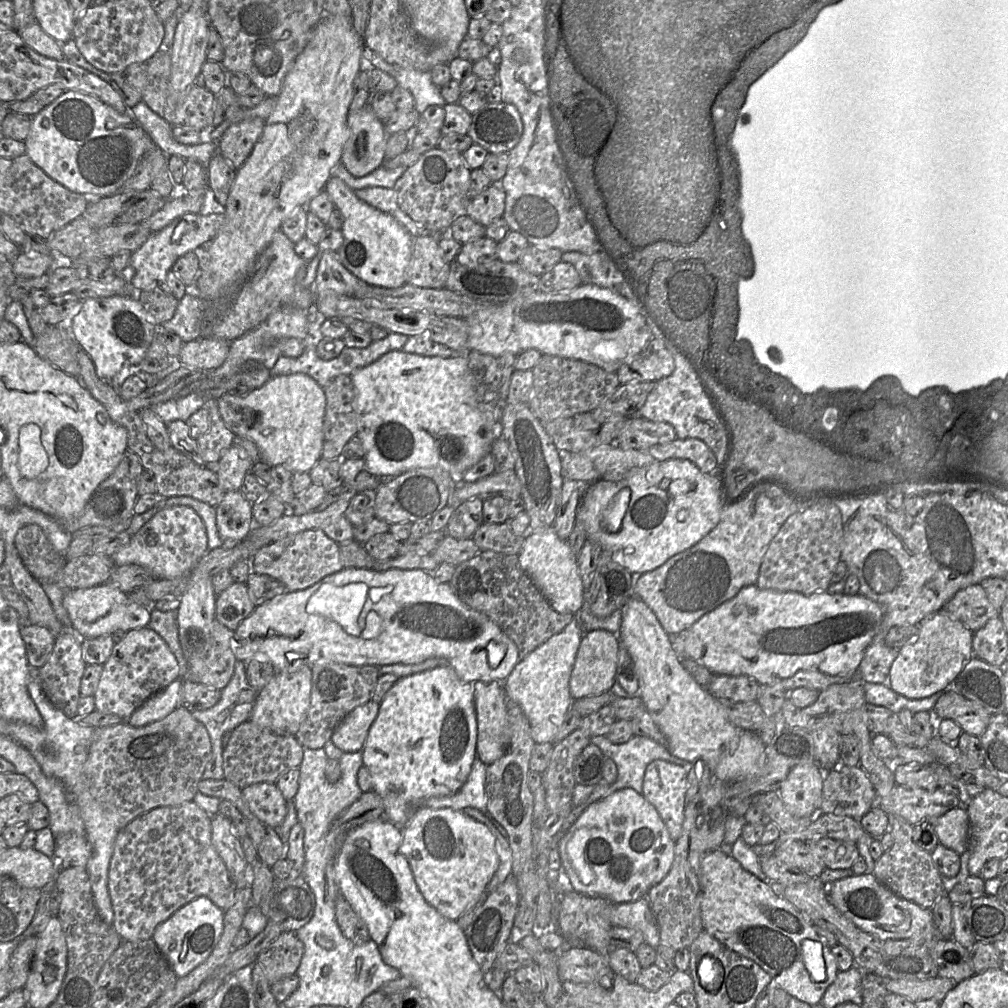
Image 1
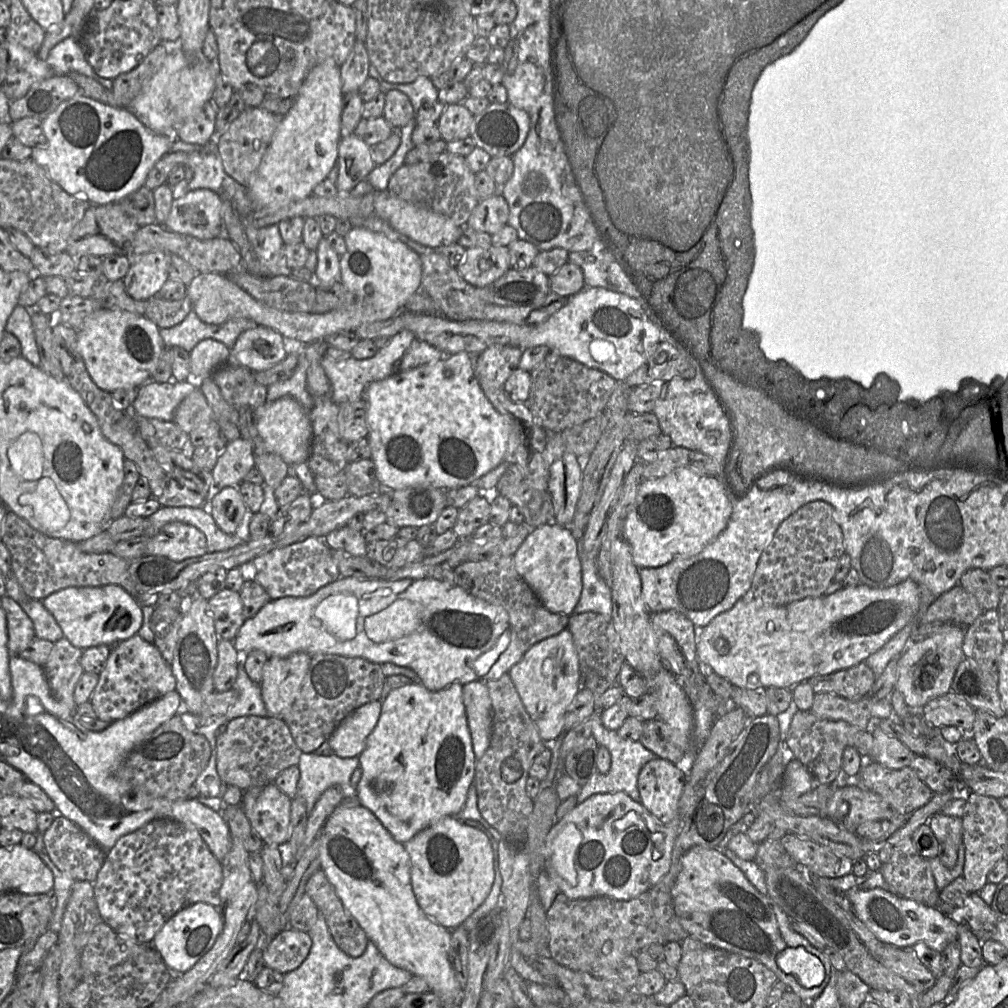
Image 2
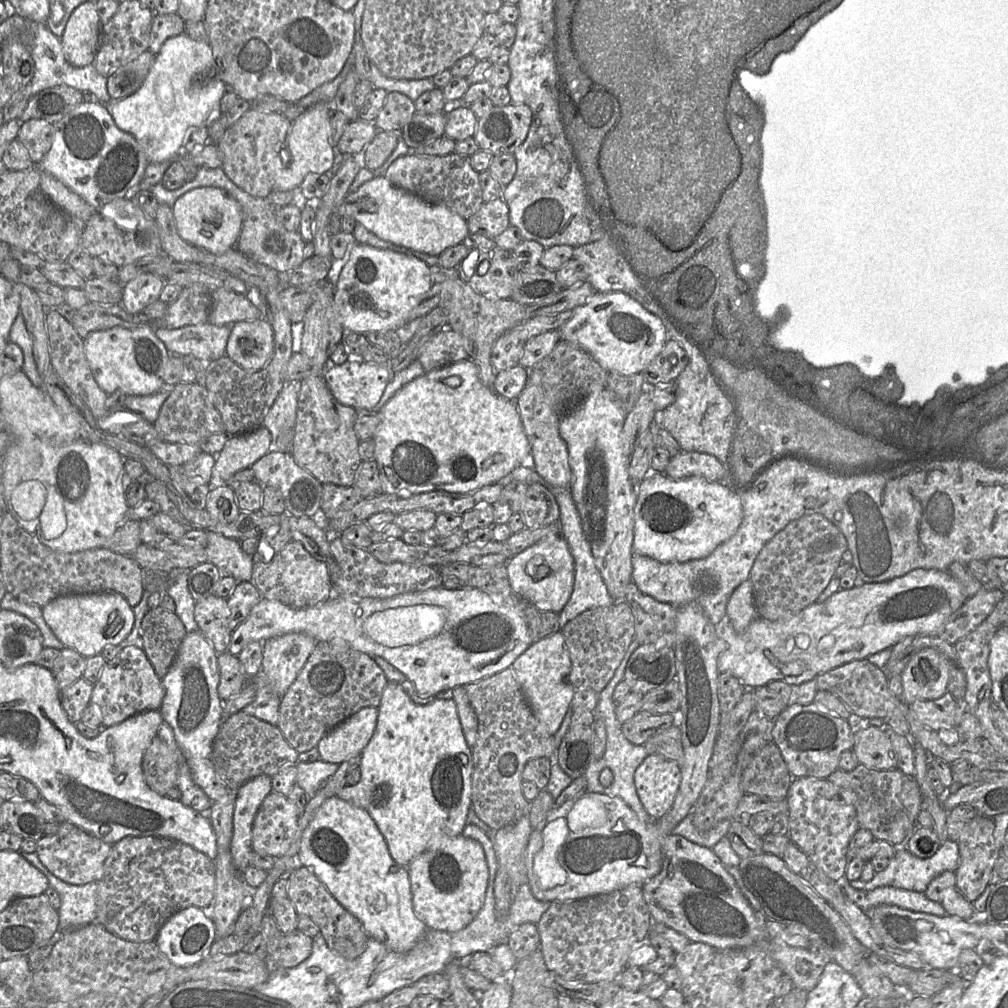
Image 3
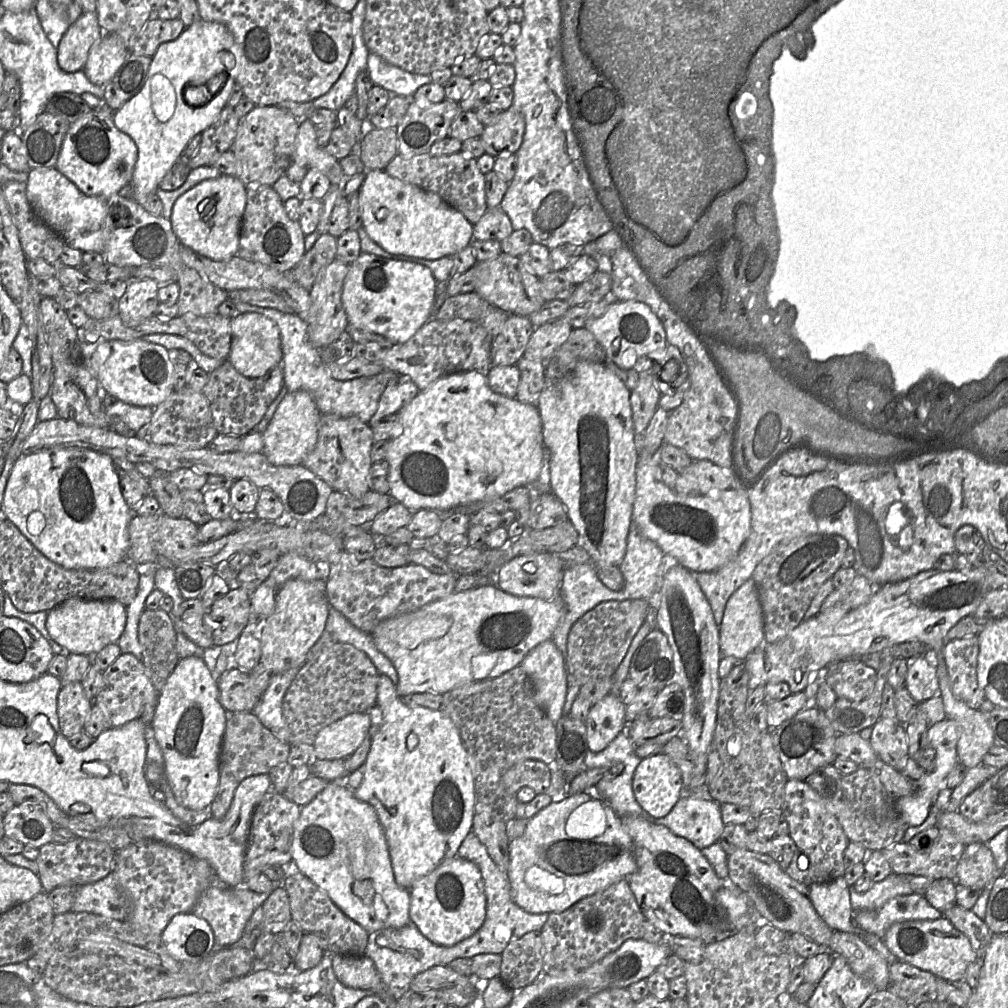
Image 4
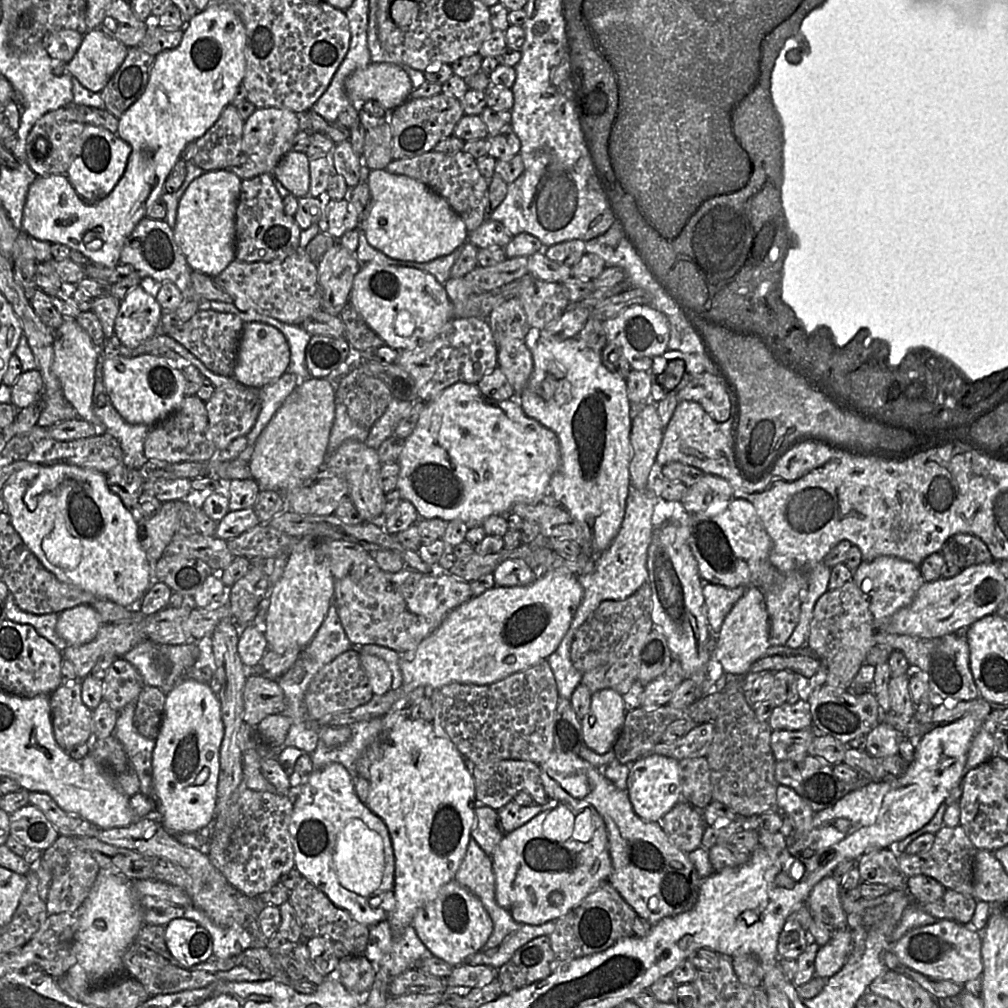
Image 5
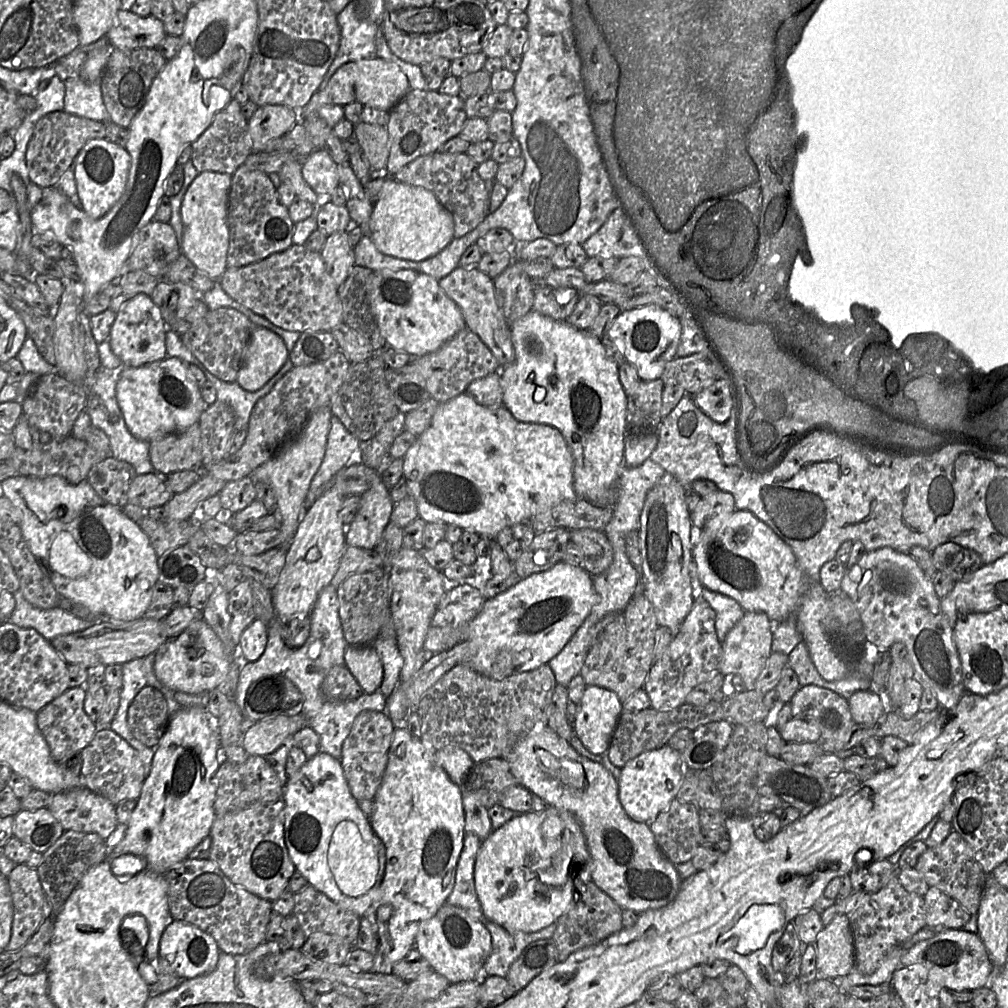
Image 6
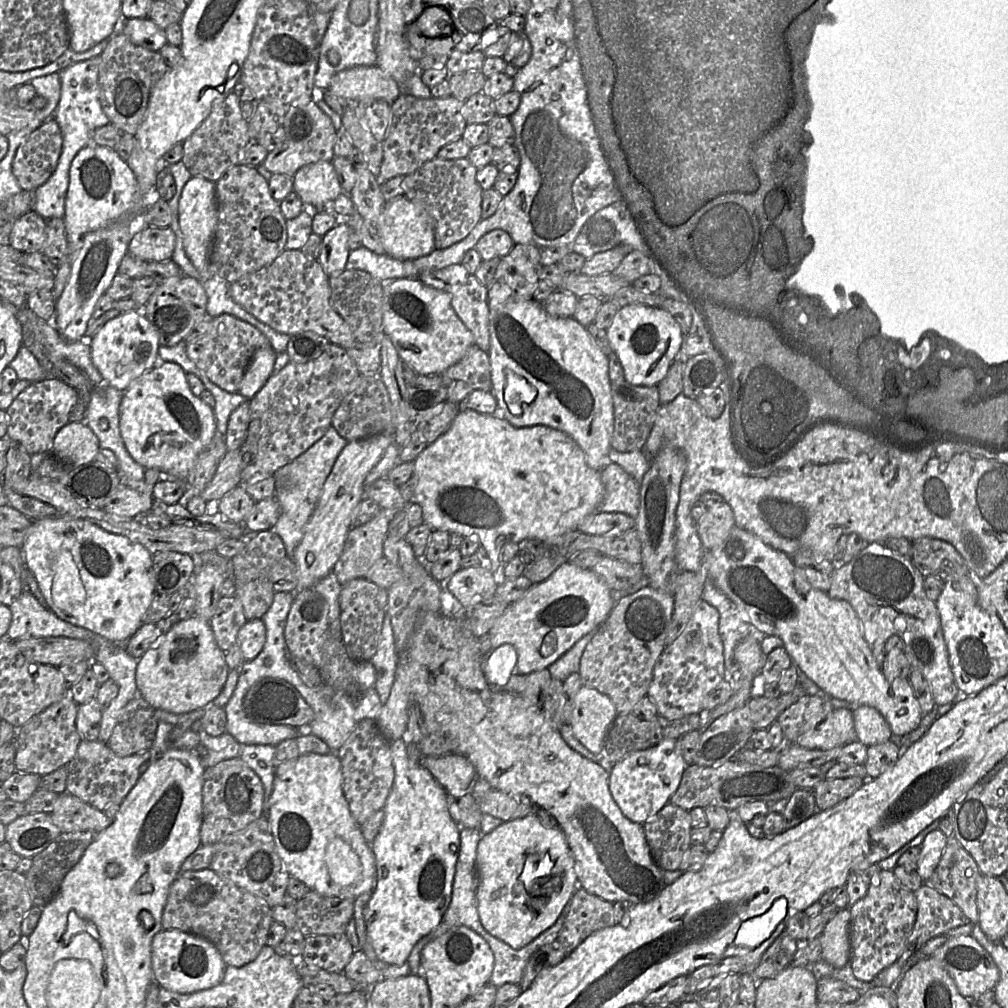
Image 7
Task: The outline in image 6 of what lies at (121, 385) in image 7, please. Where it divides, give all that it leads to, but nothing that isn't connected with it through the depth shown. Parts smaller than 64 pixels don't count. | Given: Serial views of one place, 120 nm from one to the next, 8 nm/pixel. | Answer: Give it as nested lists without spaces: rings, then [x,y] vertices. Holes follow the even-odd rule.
[[[139,293],[130,298],[116,313],[108,343],[123,366],[138,367],[168,357],[165,345],[167,325],[151,296]]]

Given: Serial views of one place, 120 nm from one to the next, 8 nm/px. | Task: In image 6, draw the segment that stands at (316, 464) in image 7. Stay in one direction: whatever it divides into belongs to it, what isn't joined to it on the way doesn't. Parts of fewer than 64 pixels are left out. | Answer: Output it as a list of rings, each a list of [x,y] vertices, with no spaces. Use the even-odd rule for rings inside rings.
[[[332,416],[323,462],[313,477],[304,502],[307,511],[321,495],[320,488],[343,469],[354,452],[360,449],[361,441],[352,435],[339,418]]]

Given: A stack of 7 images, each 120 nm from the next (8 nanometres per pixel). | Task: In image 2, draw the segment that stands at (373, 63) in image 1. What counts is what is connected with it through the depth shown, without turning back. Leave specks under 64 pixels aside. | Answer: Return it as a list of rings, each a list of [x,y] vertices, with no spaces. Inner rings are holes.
[[[370,65],[369,76],[379,82],[384,92],[399,90],[405,93],[409,97],[415,113],[425,102],[434,102],[439,99],[439,90],[433,85],[431,79],[426,76],[420,76],[412,83],[389,83],[381,77],[374,65]]]

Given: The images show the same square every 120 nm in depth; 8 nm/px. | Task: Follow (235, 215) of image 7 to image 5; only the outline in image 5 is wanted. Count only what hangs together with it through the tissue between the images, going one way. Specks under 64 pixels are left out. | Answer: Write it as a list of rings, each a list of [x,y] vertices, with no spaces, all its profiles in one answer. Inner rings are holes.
[[[263,173],[241,180],[235,217],[235,259],[243,262],[270,262],[294,253],[300,248],[302,229],[294,217],[285,213],[283,198],[276,189],[271,174]]]

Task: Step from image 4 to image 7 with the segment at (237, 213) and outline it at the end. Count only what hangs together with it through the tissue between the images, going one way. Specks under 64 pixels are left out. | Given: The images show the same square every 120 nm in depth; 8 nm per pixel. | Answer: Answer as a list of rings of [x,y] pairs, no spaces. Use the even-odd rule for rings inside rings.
[[[192,176],[183,187],[179,199],[178,212],[186,255],[200,274],[202,280],[208,279],[211,277],[208,272],[208,256],[218,222],[215,183],[203,177]]]

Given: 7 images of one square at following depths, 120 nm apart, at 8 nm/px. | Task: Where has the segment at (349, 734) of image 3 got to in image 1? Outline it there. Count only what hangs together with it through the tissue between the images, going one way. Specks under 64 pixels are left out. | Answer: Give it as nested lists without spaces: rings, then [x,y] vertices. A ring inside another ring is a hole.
[[[373,700],[356,707],[336,727],[331,741],[344,753],[361,751],[379,708]]]

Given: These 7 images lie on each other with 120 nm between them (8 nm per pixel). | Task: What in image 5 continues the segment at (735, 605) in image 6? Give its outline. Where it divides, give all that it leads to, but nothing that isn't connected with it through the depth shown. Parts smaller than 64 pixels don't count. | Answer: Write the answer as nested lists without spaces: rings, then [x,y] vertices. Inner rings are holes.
[[[703,582],[702,591],[706,604],[709,627],[713,635],[718,634],[722,623],[735,603],[744,595],[747,587],[727,588]]]

